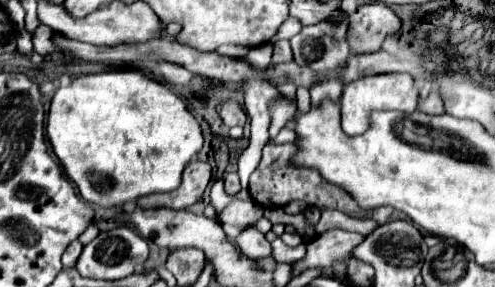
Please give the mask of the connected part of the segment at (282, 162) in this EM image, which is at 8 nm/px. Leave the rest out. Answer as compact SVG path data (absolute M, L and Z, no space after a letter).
M267 143L263 147L263 157L261 157L261 163L259 167L253 171L251 175L251 181L249 181L249 193L251 197L261 203L263 207L283 207L287 205L289 201L305 201L309 205L315 205L315 207L329 207L329 209L337 209L337 211L343 211L345 215L349 217L359 217L359 219L375 219L379 223L387 221L387 217L391 215L391 209L377 209L377 211L363 211L349 193L345 193L343 189L339 189L337 185L331 185L327 183L317 171L313 169L293 169L289 165L289 159L293 155L295 147L291 143L285 143L285 145L271 145Z

